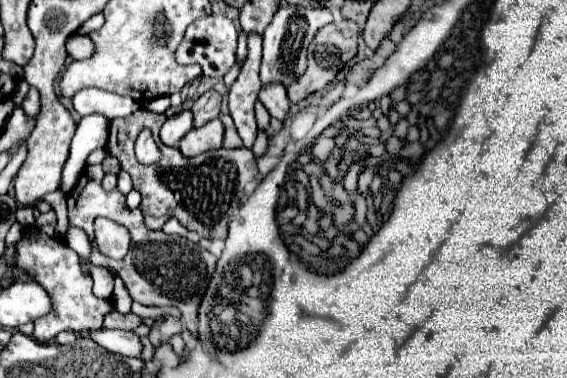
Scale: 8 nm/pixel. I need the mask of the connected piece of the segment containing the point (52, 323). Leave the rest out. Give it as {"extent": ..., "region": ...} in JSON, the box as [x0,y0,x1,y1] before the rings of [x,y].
{"extent":[16,227,114,343],"region":[[[36,227],[26,229],[22,239],[16,243],[16,269],[34,277],[36,283],[40,283],[48,291],[48,295],[52,295],[52,311],[44,315],[44,319],[36,319],[34,323],[34,337],[40,343],[54,339],[60,331],[82,333],[100,329],[104,315],[114,309],[110,299],[98,299],[92,295],[92,277],[82,273],[76,251]]]}

